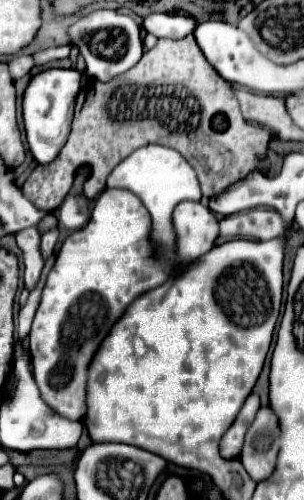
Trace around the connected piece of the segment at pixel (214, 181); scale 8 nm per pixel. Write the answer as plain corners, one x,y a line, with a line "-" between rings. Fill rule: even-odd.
187,35
179,41
159,39
153,49
143,53
141,61
135,67
131,67
131,71
117,75
109,83
95,81
95,85
89,85
85,89
85,101
81,105
81,109
75,111
73,129
71,129
71,135
69,135
65,147
55,157
55,161
51,161
49,165
37,165
35,167
35,171
23,183
23,195
37,209
51,213
61,205
61,201
69,193
77,171
83,169
83,173
87,173
87,179
83,183
83,193
87,199
95,199
105,189
105,179
117,163
121,163
125,157
129,157
135,149
149,145
149,143
157,143
157,145
167,145
171,149
177,149
191,163
191,167
197,171
203,195
213,197
213,195
221,193
223,189
227,189
229,185
245,179
247,173
251,173
259,167
259,159
265,155
269,139
271,139
269,129
265,129
261,125
251,125
241,117
239,103
231,91
231,85
225,79
221,79
219,73
215,73
215,69
207,63
207,59
203,57
201,49
197,47
193,35
-
201,135
207,135
207,137
211,137
223,145
229,145
229,153
233,157
229,171
225,171
221,175
213,175
193,157
193,153
189,151
191,139
201,137

